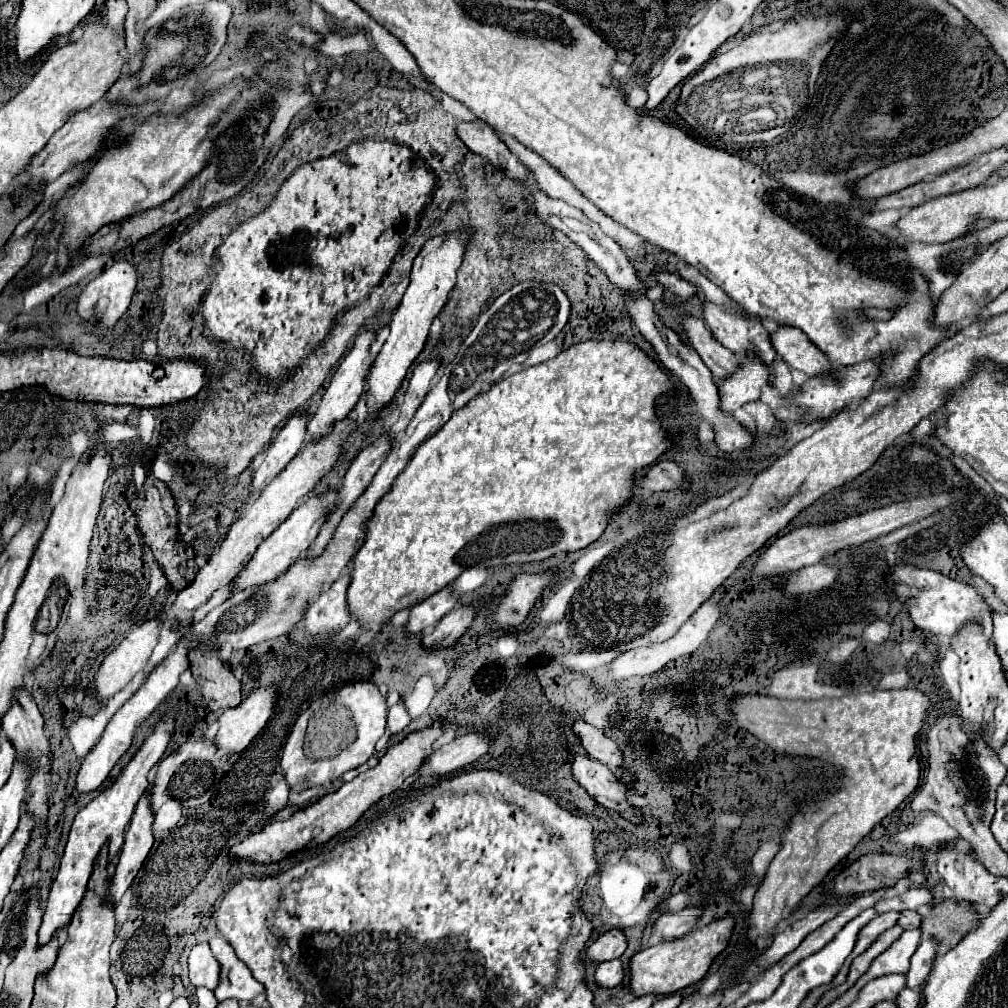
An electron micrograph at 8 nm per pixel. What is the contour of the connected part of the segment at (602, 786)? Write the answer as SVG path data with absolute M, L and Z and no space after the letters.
M575 755L571 767L575 779L589 791L595 801L607 809L617 811L633 825L643 825L643 815L627 801L629 789L615 777L609 767L589 759L587 755Z

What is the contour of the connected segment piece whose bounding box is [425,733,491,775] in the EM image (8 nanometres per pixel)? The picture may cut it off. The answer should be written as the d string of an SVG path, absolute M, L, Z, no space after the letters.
M467 733L437 749L425 765L429 765L431 773L445 775L479 759L483 753L489 751L489 745L491 737L487 733Z

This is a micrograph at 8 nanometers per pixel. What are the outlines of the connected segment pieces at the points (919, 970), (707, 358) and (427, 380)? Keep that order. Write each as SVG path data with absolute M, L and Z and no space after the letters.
M925 937L909 961L911 965L909 965L909 971L905 973L905 987L917 989L927 981L931 967L933 967L935 951L937 951L937 943L933 943L933 939Z
M683 317L683 323L691 345L695 347L703 363L711 369L715 379L725 379L737 371L741 359L735 357L729 349L725 349L701 319Z
M435 357L435 359L429 359L429 361L423 361L421 365L415 367L413 371L413 377L409 381L409 387L405 391L405 395L401 397L401 409L399 409L399 421L391 425L391 431L393 435L399 435L401 431L405 431L407 423L413 419L415 411L419 409L419 405L423 403L427 391L429 391L429 385L439 369L441 361Z

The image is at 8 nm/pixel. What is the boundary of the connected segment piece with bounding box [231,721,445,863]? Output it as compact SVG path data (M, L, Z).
M433 721L433 725L429 725L421 731L409 733L401 743L391 745L387 749L387 753L381 757L377 767L361 773L351 783L343 783L343 787L339 791L329 793L329 795L321 797L319 801L315 801L313 805L303 807L301 811L293 813L289 819L273 821L261 833L255 833L255 835L247 837L245 841L241 841L239 845L235 845L231 849L231 855L249 859L255 863L275 863L275 861L281 861L283 857L287 857L291 851L303 849L307 845L313 847L313 845L327 843L335 833L349 829L373 803L377 803L381 797L393 793L395 789L399 789L403 785L403 781L407 777L415 775L419 771L419 767L425 763L425 759L433 753L433 743L443 733L445 733L443 721Z

